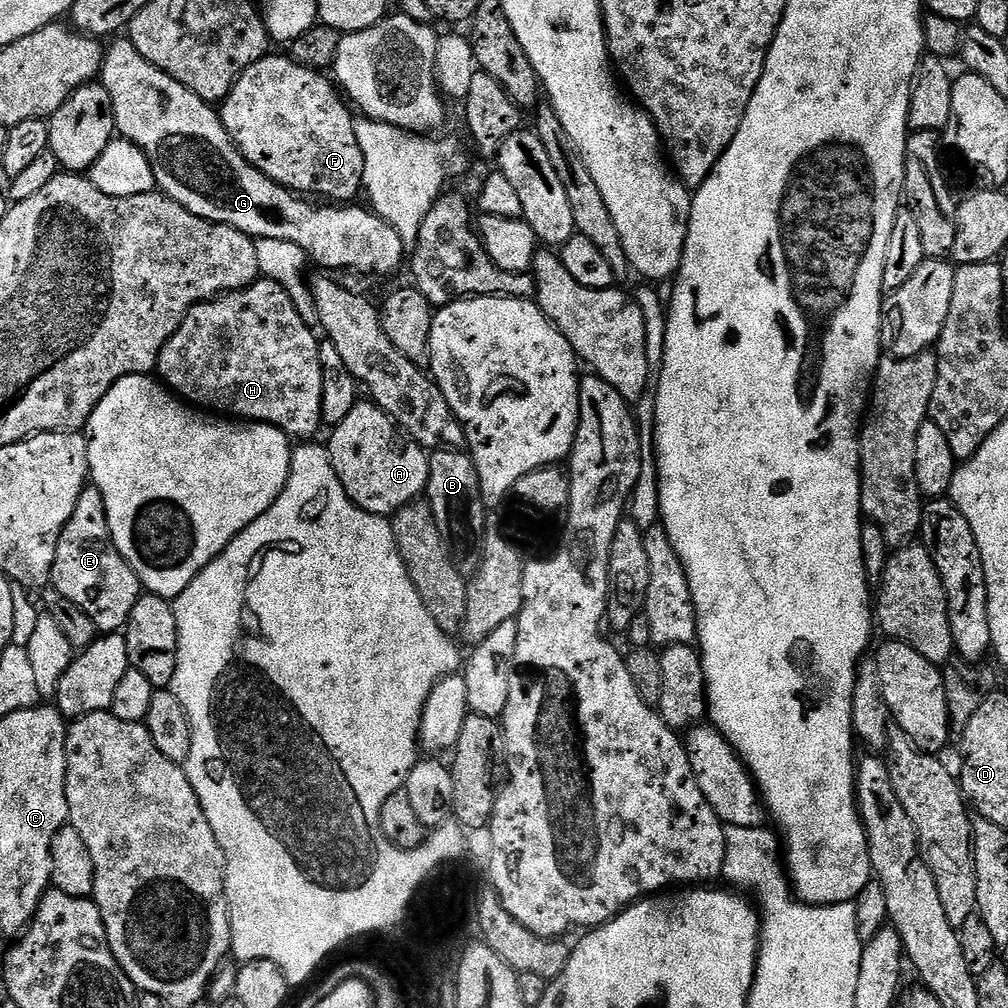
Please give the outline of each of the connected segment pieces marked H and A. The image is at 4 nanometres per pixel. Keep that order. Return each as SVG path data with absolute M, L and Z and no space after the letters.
M263 278L255 280L250 286L246 286L237 292L226 292L222 296L217 296L214 300L205 300L202 304L196 304L186 314L182 326L172 336L170 342L160 351L160 363L158 365L158 376L161 381L179 399L204 410L211 410L216 414L223 414L228 418L239 418L244 422L255 422L257 424L269 424L275 428L280 428L289 438L296 442L308 442L319 434L320 428L324 424L322 418L322 362L320 361L321 341L316 340L317 333L298 315L298 310L290 298L290 294L278 282L265 280Z
M357 402L354 410L350 410L350 414L346 414L346 418L342 418L342 422L331 429L332 437L326 441L326 447L338 474L338 482L342 482L348 497L370 514L391 518L396 515L398 509L425 495L430 474L429 453L415 440L405 438L396 421L387 416L374 402L367 403Z

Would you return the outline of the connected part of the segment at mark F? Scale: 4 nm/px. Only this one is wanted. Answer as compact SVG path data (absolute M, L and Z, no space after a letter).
M266 55L240 75L231 94L222 101L222 119L236 149L257 170L266 174L266 178L296 194L317 192L320 196L337 196L340 199L337 201L344 202L347 196L361 191L364 159L354 134L356 120L352 116L353 109L338 91L337 85L324 76L327 75L323 71L302 66L287 55Z

